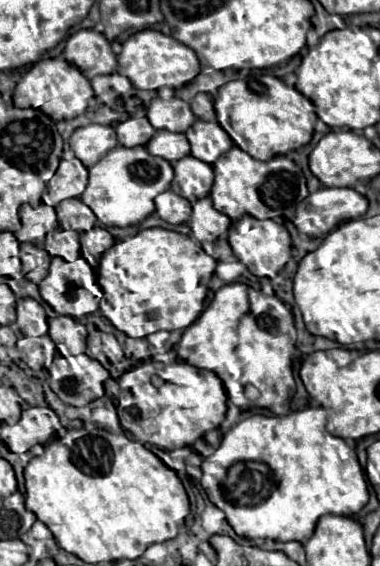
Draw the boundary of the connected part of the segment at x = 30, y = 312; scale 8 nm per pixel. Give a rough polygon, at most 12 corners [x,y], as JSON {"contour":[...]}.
{"contour":[[32,298],[16,302],[24,336],[48,334],[44,308]]}

